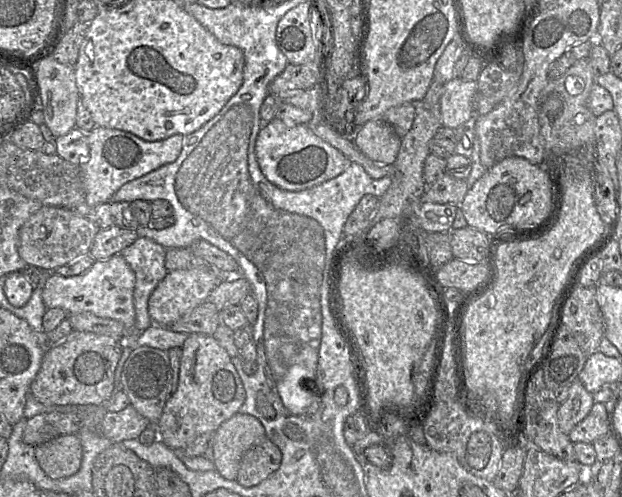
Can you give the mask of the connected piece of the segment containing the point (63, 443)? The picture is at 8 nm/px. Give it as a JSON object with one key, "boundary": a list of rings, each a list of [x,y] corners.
{"boundary":[[[77,434],[61,435],[35,446],[35,457],[52,479],[74,475],[81,467],[83,449]]]}

